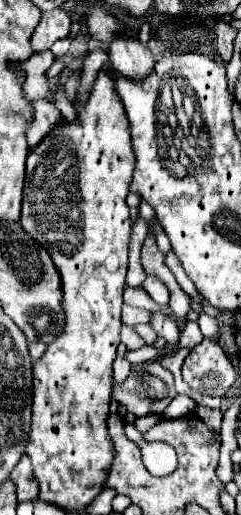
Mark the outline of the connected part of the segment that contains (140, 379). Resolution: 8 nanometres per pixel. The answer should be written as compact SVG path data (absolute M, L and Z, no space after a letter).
M157 362L135 366L125 384L113 390L113 398L135 416L161 414L175 394L173 374Z

